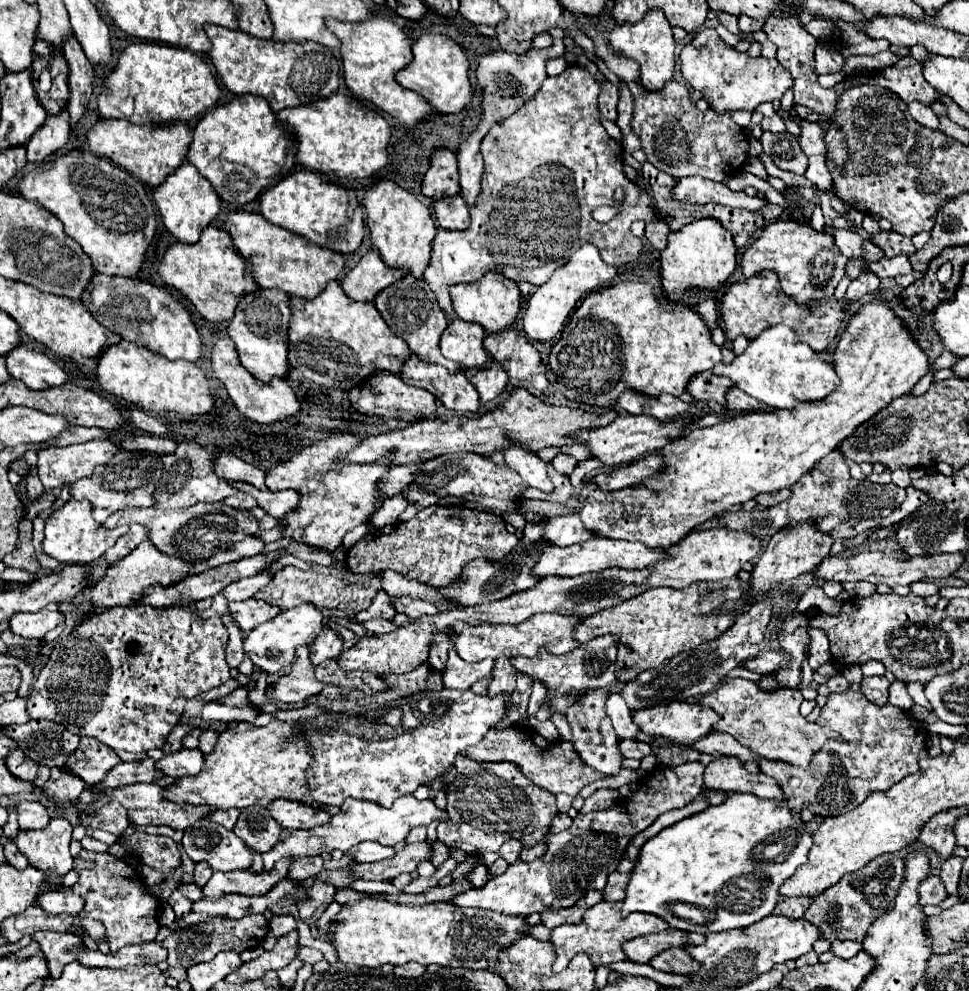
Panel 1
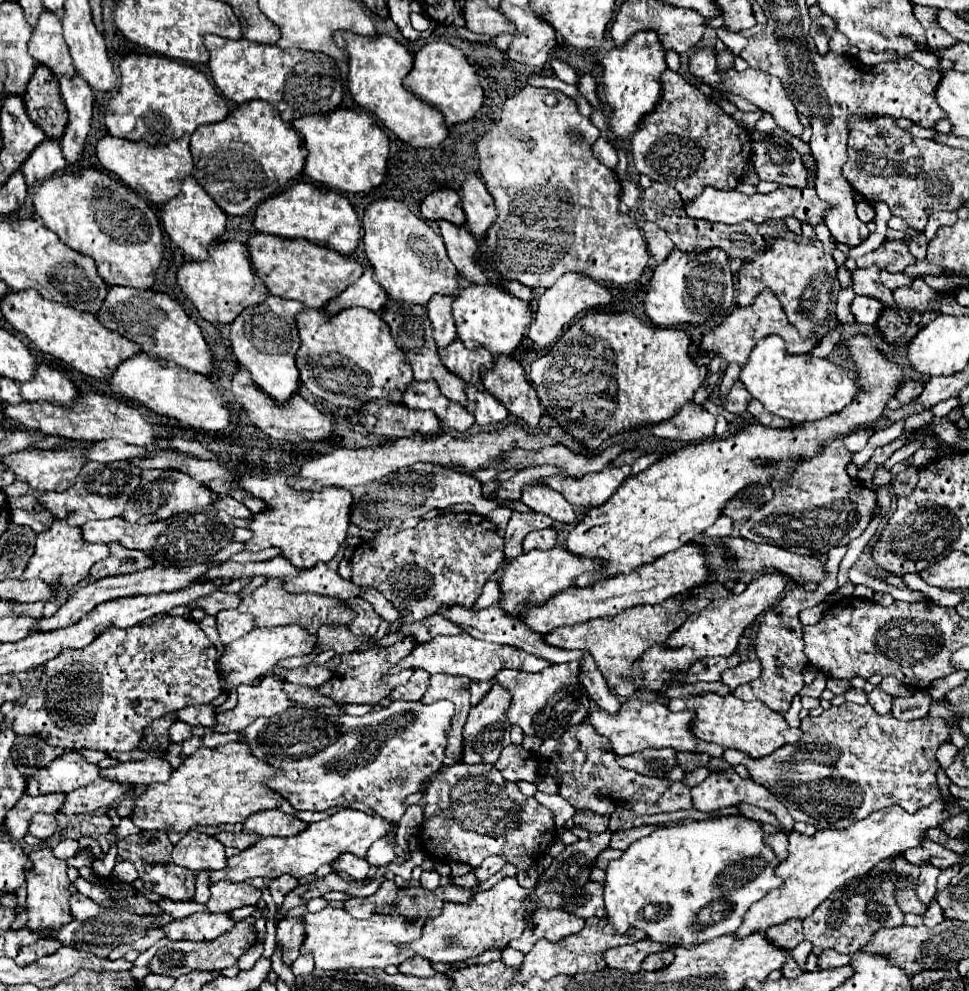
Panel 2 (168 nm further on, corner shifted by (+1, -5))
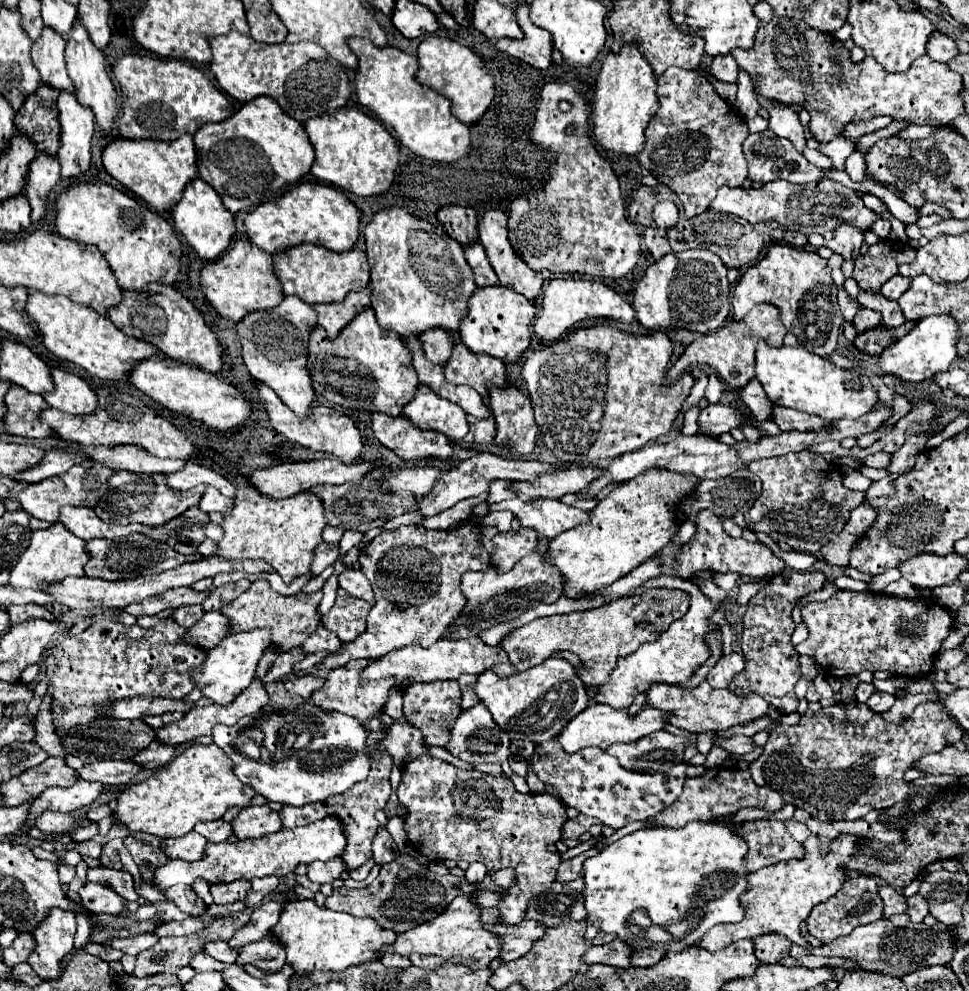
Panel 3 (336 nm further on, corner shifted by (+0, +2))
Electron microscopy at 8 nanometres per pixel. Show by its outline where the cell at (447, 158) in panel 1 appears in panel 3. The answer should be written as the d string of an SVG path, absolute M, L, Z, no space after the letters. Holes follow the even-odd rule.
M444 205L438 209L436 217L444 227L418 219L402 207L382 209L368 221L364 237L372 271L372 309L384 329L394 329L402 337L422 333L430 327L446 327L454 333L456 341L456 329L476 289L462 245L478 241L478 217L472 207L460 205Z

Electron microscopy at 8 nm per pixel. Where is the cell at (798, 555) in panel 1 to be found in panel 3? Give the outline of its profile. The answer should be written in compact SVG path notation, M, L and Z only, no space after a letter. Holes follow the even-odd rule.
M660 575L656 577L658 587L674 587L674 589L684 589L690 593L690 609L688 613L674 621L664 633L658 635L656 641L652 643L644 643L638 647L638 651L634 651L632 655L620 659L620 663L616 665L616 669L610 675L610 681L604 683L598 689L596 701L598 703L606 703L614 709L620 707L630 707L634 697L642 691L648 691L652 685L656 683L684 683L688 681L694 671L710 657L710 645L706 641L706 635L710 633L720 633L720 625L714 623L710 617L716 611L726 613L726 601L722 603L714 603L710 597L706 597L698 585L690 579L682 579L682 577L672 577L672 575Z

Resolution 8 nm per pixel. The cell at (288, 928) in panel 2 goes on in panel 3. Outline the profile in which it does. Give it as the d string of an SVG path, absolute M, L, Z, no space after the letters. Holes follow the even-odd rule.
M268 933L260 941L244 945L236 963L252 963L264 971L280 971L286 963L284 945L276 935Z

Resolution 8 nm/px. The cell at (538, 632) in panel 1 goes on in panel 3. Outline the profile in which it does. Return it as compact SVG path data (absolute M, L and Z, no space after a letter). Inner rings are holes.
M480 637L450 641L450 639L438 639L430 647L422 647L420 643L412 643L408 647L402 647L400 651L392 651L384 655L384 659L376 659L376 663L368 665L362 671L362 679L382 679L394 675L398 679L398 685L404 679L412 679L416 683L428 683L428 681L442 681L442 679L458 679L466 673L482 673L488 667L492 667L500 677L508 677L516 673L516 667L510 663L506 651L500 645L486 645Z

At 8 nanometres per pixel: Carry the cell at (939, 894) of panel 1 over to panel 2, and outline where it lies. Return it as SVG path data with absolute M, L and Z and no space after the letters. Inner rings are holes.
M897 888L895 890L895 900L899 902L899 908L903 908L903 914L909 914L911 912L911 914L923 916L925 910L927 910L927 908L923 908L919 904L919 898L913 892L913 888Z

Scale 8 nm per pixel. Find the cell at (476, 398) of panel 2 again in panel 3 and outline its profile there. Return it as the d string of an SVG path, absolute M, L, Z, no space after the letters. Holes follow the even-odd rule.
M490 411L490 415L486 419L476 419L476 417L468 417L470 421L470 431L464 437L466 443L476 443L476 445L484 445L484 443L492 443L494 435L496 435L496 423L494 423L494 415Z

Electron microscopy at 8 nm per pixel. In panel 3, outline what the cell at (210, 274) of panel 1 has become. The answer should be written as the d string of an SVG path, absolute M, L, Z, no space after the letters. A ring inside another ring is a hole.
M238 239L224 257L208 261L200 271L200 285L208 303L224 317L238 323L244 315L260 309L272 309L280 303L282 287L272 273L270 253L256 247L250 239Z

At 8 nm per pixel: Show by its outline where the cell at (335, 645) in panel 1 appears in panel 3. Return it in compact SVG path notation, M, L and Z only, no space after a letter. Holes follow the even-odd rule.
M290 675L284 681L284 685L286 685L286 689L290 693L302 695L302 697L310 697L316 689L320 689L324 685L324 679L316 677L316 675Z

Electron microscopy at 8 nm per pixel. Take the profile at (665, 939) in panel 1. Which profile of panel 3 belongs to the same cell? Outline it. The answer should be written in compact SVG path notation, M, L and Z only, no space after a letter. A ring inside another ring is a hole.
M620 939L606 943L606 945L592 945L586 953L584 953L584 961L594 965L594 963L604 963L604 965L612 965L612 967L622 967L628 969L630 967L630 957L632 957L632 947Z

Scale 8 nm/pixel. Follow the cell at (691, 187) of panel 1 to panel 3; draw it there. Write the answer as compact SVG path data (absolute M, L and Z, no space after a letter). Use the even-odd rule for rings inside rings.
M772 181L766 183L758 189L750 187L722 187L716 195L716 199L710 203L710 209L718 213L728 213L742 217L750 223L764 223L764 221L778 221L780 225L800 231L804 235L810 233L826 233L838 227L840 221L850 221L856 223L856 227L870 229L870 225L878 219L874 211L870 211L862 199L858 197L856 191L836 183L836 181L816 181L816 183L806 183L806 185L794 185L788 181Z

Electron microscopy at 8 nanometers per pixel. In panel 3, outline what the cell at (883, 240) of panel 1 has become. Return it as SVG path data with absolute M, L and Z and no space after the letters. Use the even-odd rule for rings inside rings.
M878 241L876 245L870 245L864 257L856 259L854 277L860 289L880 291L882 283L896 275L898 267L906 261L908 257L902 249L892 249L892 245L888 245L886 241Z

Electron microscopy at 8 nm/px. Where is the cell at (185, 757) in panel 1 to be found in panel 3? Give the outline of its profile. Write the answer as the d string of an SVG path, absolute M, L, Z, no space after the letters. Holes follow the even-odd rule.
M108 759L108 761L96 761L88 763L82 769L78 769L80 779L86 781L98 781L104 785L120 785L120 783L130 783L132 777L140 775L144 767L136 761L118 761L118 759Z

